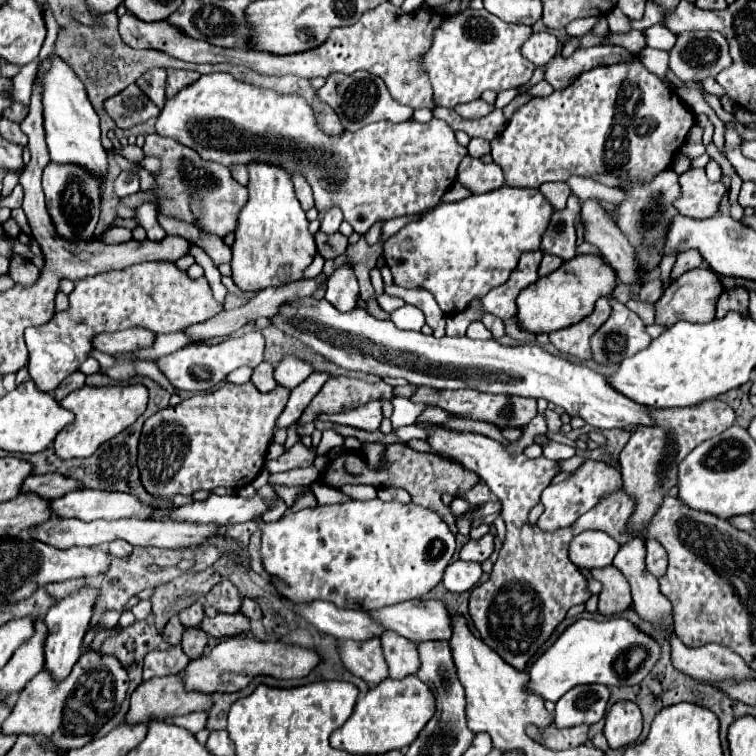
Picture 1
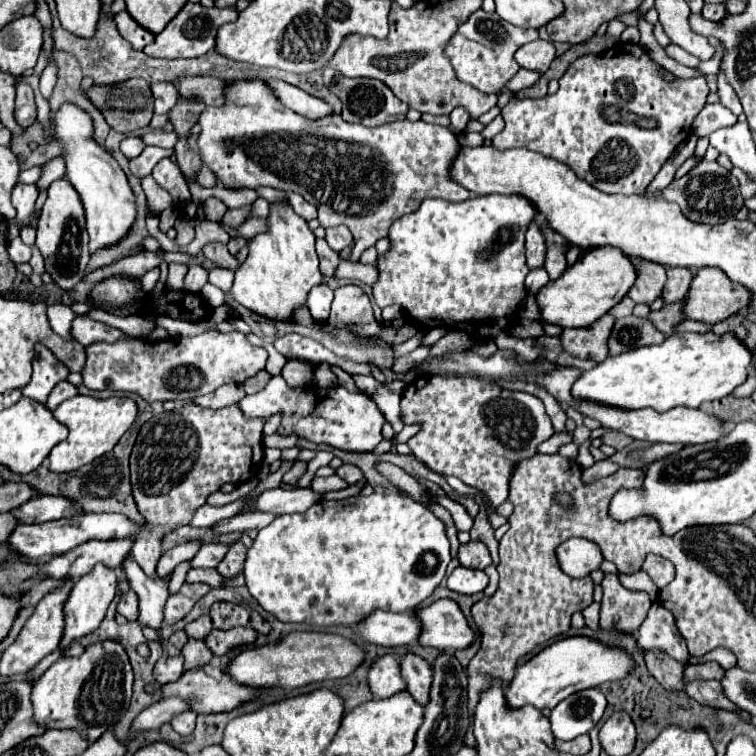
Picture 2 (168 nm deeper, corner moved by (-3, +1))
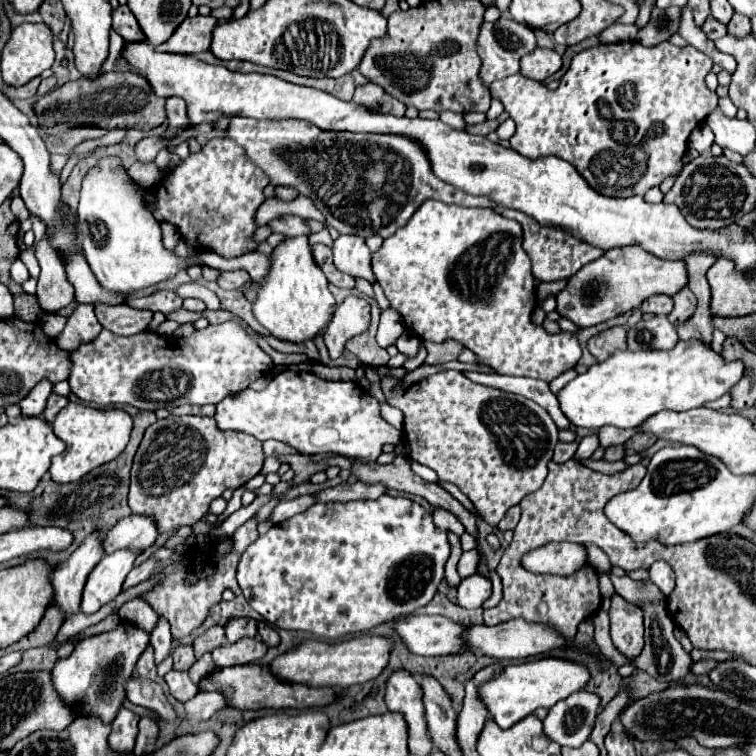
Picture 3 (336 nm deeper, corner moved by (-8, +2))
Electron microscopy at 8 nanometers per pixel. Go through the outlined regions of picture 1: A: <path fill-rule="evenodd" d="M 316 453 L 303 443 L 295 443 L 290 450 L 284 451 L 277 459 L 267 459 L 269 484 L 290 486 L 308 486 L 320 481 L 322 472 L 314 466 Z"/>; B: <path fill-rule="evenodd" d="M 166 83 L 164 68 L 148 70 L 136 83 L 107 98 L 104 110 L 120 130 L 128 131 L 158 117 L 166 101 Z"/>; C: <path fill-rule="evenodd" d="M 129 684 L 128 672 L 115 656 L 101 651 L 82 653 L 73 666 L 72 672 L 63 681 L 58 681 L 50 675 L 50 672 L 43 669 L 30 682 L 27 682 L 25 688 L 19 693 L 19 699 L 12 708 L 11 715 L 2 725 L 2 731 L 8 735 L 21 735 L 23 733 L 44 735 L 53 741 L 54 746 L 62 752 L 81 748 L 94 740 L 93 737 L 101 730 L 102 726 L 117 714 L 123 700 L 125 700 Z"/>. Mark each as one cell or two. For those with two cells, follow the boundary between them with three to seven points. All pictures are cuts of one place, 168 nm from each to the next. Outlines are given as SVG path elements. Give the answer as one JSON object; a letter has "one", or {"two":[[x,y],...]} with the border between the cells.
{"A":{"two":[[313,465],[296,467],[270,474]]},"B":{"two":[[136,83],[148,97],[159,111]]},"C":"one"}

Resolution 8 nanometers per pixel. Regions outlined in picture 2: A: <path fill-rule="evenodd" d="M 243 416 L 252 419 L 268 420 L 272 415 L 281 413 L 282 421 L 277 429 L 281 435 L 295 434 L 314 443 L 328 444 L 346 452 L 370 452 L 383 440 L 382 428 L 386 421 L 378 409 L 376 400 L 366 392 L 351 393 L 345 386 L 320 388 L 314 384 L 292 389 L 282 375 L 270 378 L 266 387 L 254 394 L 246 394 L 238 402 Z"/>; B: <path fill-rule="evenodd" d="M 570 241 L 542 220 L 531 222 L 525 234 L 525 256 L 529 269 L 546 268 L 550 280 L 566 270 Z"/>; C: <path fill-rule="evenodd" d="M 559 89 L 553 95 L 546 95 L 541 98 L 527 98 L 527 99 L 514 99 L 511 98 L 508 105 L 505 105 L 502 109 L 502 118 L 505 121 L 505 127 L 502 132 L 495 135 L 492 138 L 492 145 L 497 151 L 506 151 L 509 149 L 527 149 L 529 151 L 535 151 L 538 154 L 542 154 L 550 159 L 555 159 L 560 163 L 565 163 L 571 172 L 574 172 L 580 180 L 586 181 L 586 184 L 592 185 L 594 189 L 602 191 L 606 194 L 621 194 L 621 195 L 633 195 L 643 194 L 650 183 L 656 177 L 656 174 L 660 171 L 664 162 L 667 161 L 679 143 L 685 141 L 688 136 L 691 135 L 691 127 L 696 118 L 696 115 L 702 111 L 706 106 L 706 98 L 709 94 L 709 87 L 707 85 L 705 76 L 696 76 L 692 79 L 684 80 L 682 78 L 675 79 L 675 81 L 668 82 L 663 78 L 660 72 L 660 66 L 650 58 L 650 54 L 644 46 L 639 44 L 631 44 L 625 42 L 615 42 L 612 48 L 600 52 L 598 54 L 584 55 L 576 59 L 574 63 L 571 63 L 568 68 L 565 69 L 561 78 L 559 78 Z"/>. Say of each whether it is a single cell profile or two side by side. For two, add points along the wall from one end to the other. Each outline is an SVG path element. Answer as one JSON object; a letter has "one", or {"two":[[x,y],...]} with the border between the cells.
{"A":"one","B":{"two":[[538,221],[537,223],[544,237],[546,247],[543,267]]},"C":"one"}

